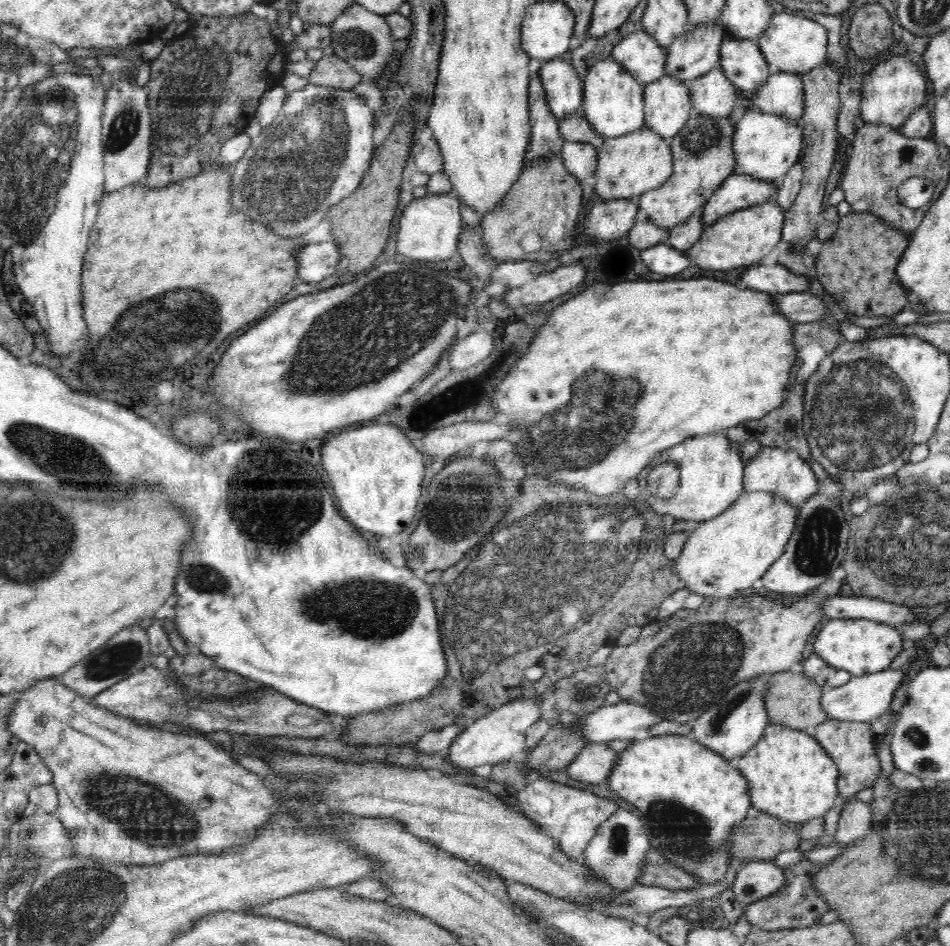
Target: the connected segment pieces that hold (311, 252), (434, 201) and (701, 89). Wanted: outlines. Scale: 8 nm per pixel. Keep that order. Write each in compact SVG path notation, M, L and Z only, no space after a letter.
M334 241L308 243L305 247L299 248L295 255L298 261L296 280L309 285L331 281L336 276L343 260L338 245Z
M454 193L426 195L424 198L414 199L406 206L398 222L395 251L403 260L424 260L428 264L450 259L457 251L460 230L463 227L461 204L461 200Z
M712 68L700 78L689 82L691 106L694 115L728 118L736 110L737 90L720 68Z

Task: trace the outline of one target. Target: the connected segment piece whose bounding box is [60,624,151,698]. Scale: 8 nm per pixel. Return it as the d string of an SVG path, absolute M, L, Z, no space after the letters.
M138 624L128 626L112 636L104 646L96 648L88 656L84 656L76 666L72 666L70 670L64 672L64 675L60 676L60 680L80 696L92 698L150 665L150 653L148 631Z

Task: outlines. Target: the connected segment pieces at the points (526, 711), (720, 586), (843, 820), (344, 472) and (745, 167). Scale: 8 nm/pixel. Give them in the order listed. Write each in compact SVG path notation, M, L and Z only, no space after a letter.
M536 696L532 699L516 699L512 703L504 704L492 711L487 710L486 716L474 721L462 729L448 748L448 763L459 770L476 770L484 764L500 764L521 758L526 753L524 748L524 734L528 727L532 727L541 719L542 702Z
M743 491L732 506L690 532L679 557L673 560L673 572L692 593L712 598L742 596L742 590L759 582L783 553L799 508L770 492Z
M860 799L846 803L843 807L834 835L834 843L850 845L872 828L872 811L870 811L869 803Z
M372 424L350 432L334 434L334 438L328 440L328 444L324 444L322 448L322 466L340 505L340 513L360 532L382 536L388 540L390 536L399 536L404 532L404 528L409 526L416 516L428 458L426 453L415 447L411 440L392 424Z
M752 106L735 124L732 144L736 166L731 174L751 176L754 180L779 181L801 160L802 125L783 116L762 112Z

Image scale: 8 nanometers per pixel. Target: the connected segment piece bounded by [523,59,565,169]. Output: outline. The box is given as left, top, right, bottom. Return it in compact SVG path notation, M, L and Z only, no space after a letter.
M531 59L531 81L529 86L529 117L531 139L525 152L523 168L537 160L540 156L556 156L561 154L565 140L560 136L559 119L549 109L546 93L539 79L539 70L544 62Z

